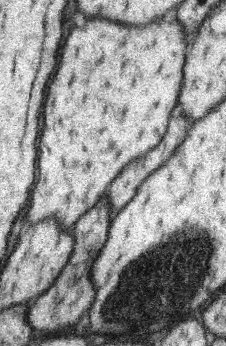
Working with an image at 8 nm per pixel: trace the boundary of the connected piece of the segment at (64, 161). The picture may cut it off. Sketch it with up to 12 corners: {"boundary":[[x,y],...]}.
{"boundary":[[184,25],[61,49],[26,226],[76,222],[164,140]]}

